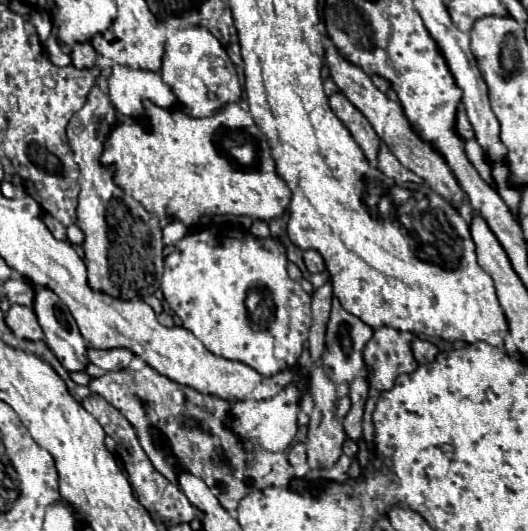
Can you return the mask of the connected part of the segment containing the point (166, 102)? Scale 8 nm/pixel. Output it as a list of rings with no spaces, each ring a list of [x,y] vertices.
[[[121,65],[111,67],[109,99],[119,115],[131,119],[139,119],[143,115],[143,101],[151,101],[153,105],[163,109],[177,103],[177,95],[169,85],[161,81],[159,73],[125,69]]]

